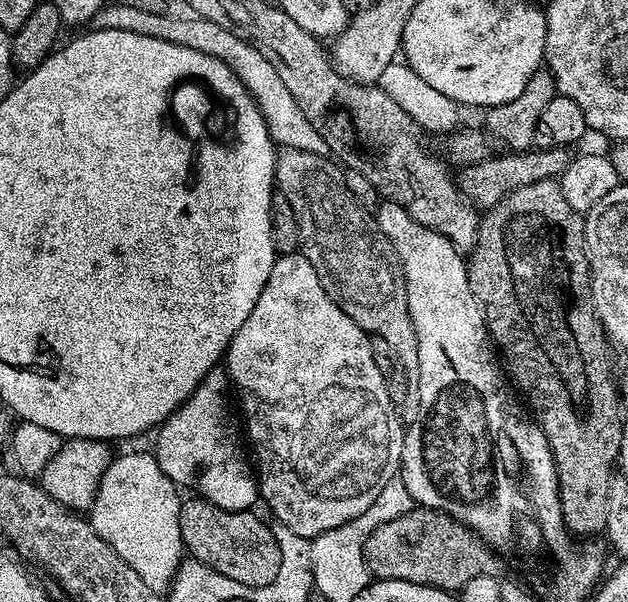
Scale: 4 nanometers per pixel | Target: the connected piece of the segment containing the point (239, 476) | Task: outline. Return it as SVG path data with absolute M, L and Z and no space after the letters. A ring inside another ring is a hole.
M224 369L207 372L193 395L156 431L155 457L159 468L163 468L165 475L178 487L190 486L196 497L225 510L252 511L259 502L257 479L250 459L249 462L245 459L237 443L239 430L233 427L229 394L231 383Z

